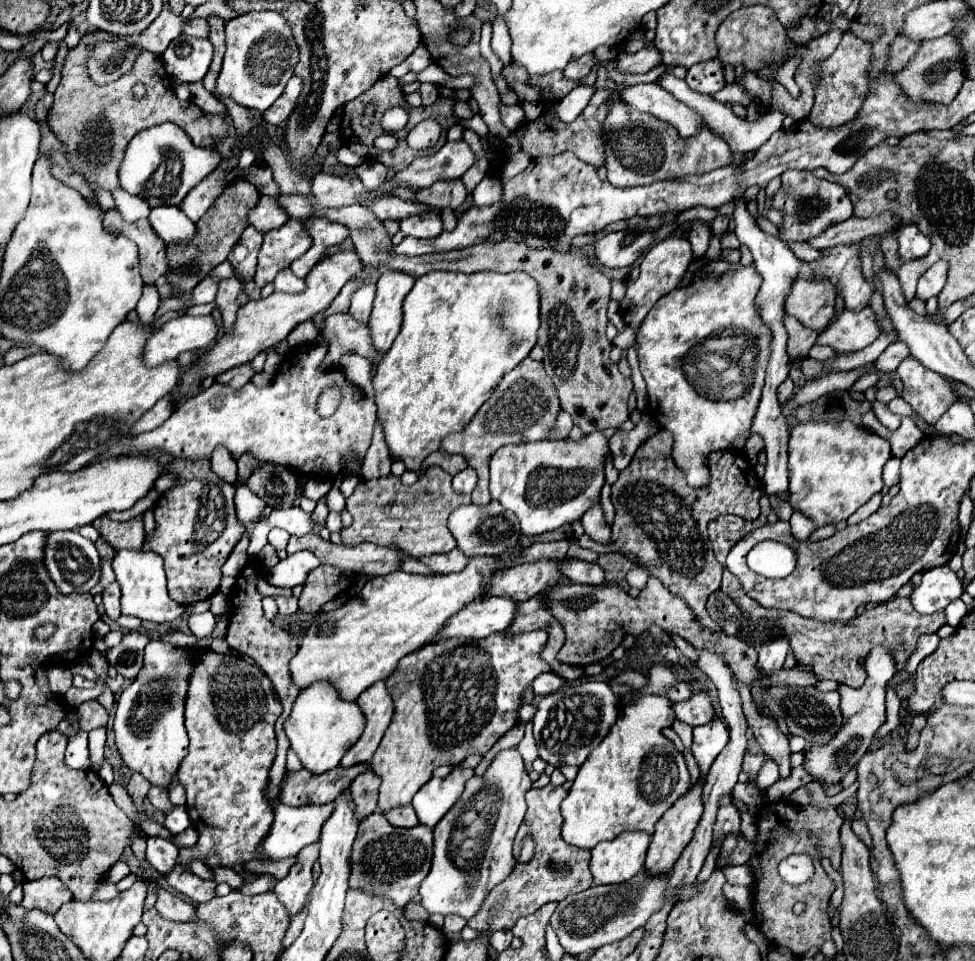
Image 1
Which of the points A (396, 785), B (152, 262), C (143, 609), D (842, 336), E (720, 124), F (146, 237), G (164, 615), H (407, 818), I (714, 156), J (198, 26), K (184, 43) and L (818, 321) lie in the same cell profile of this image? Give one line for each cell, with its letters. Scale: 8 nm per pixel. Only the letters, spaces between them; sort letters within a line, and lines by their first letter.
A
B F
C G
D
E
H
I
J
K
L

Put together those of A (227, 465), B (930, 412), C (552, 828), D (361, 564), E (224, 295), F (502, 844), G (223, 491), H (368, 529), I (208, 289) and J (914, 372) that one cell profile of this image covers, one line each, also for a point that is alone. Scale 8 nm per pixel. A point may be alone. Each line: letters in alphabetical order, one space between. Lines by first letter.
A
B J
C
D
E
F
G
H
I

